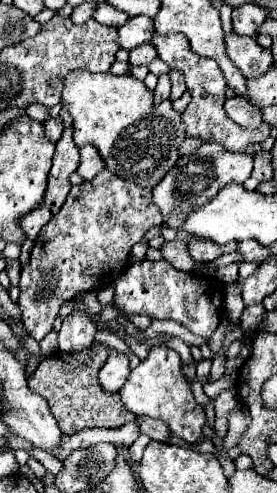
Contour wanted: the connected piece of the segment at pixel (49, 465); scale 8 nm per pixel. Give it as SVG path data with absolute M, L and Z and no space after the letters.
M33 447L30 450L30 455L34 456L36 460L40 461L46 470L53 475L57 475L62 468L63 463L60 460L39 448Z

